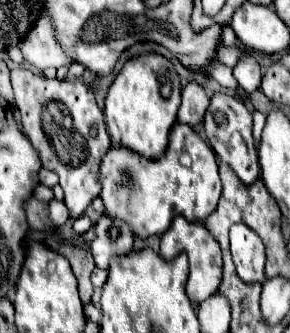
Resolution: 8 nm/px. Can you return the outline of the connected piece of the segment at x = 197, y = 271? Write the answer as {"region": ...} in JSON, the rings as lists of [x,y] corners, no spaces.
{"region":[[[177,216],[177,220],[173,220],[171,228],[161,236],[159,254],[163,258],[175,258],[181,252],[185,252],[189,258],[189,278],[187,278],[185,292],[193,304],[201,304],[205,298],[213,296],[221,284],[221,266],[223,266],[221,248],[217,244],[217,240],[209,234],[209,230],[205,228],[203,222],[189,222],[185,218]]]}

